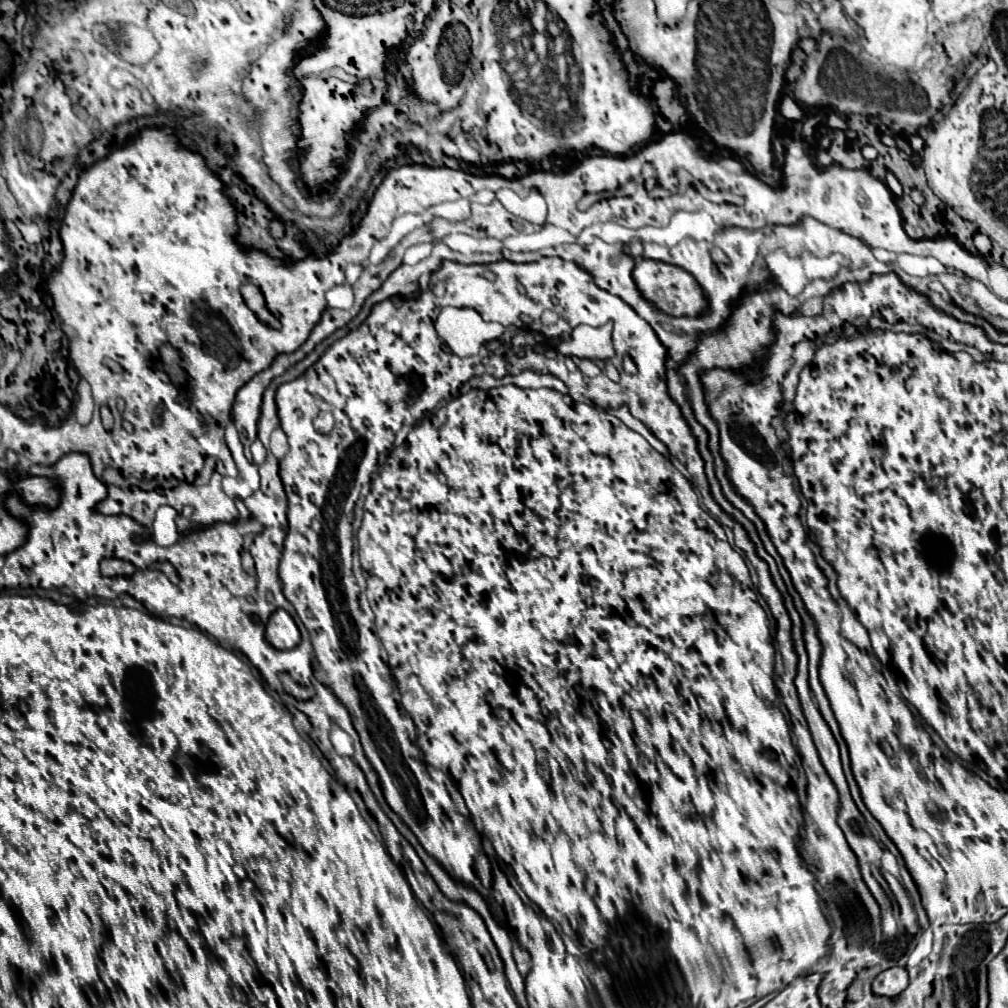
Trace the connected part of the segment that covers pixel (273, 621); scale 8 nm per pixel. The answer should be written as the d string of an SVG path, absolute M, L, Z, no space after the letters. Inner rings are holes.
M279 608L269 616L265 624L265 638L277 650L291 650L299 644L301 634L293 618L283 608Z

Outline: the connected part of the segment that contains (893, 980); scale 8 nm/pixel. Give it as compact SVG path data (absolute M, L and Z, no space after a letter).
M889 968L873 980L873 994L895 998L909 986L909 976L905 968Z

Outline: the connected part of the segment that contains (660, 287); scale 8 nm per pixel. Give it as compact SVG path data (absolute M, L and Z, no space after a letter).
M643 258L633 268L633 280L635 280L635 286L641 292L641 296L647 302L651 302L657 310L661 310L669 316L701 316L709 310L709 302L705 298L703 288L699 286L699 282L693 278L693 274L689 274L687 270L683 270L679 266Z

